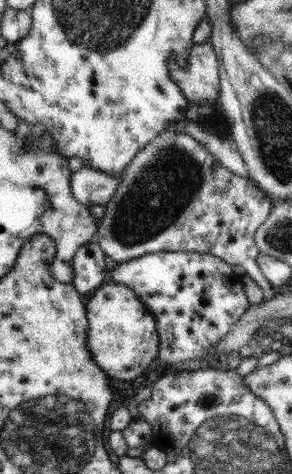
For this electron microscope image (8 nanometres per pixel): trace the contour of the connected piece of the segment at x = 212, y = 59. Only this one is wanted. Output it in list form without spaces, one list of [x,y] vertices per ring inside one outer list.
[[[211,43],[190,46],[187,68],[167,61],[167,75],[178,86],[188,106],[201,102],[208,102],[211,106],[216,104],[220,80],[217,57]]]

